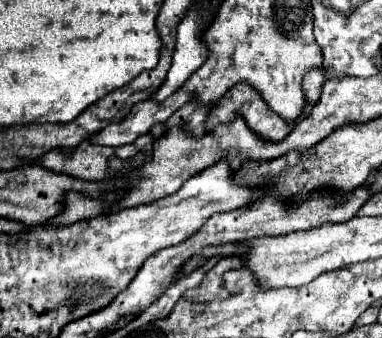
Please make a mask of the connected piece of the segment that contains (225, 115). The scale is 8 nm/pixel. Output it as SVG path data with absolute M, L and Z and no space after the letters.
M239 82L237 88L233 86L227 92L227 96L221 98L217 110L211 112L205 128L213 130L217 124L231 122L235 112L245 116L245 120L253 132L257 132L263 138L273 140L273 142L283 140L293 130L293 122L285 122L285 118L275 114L267 106L267 102L259 96L259 92L245 82Z

